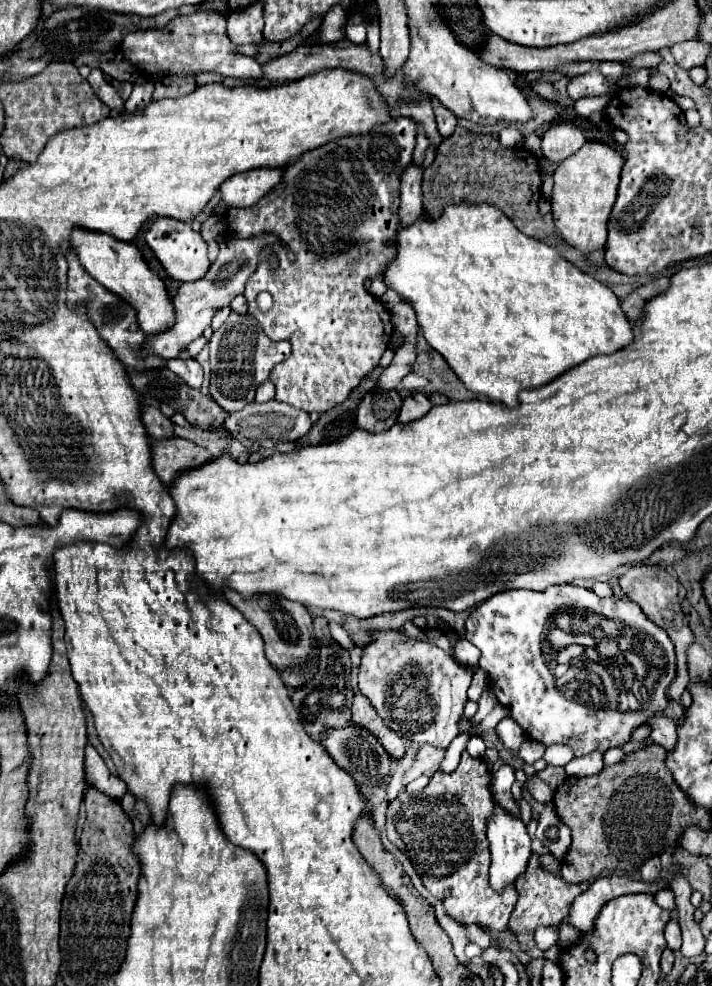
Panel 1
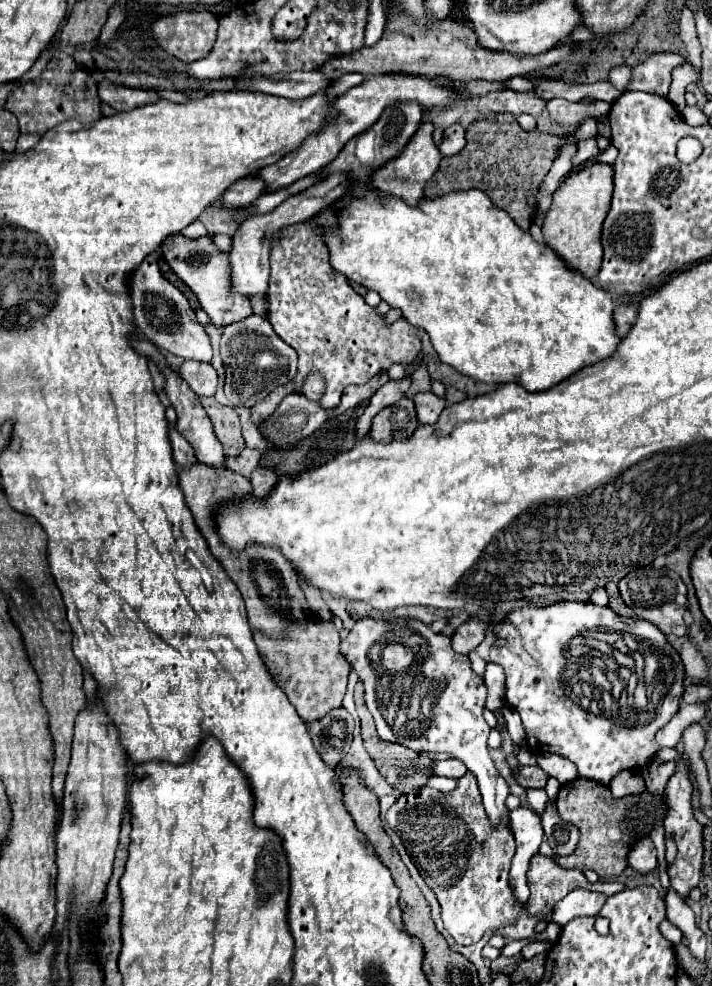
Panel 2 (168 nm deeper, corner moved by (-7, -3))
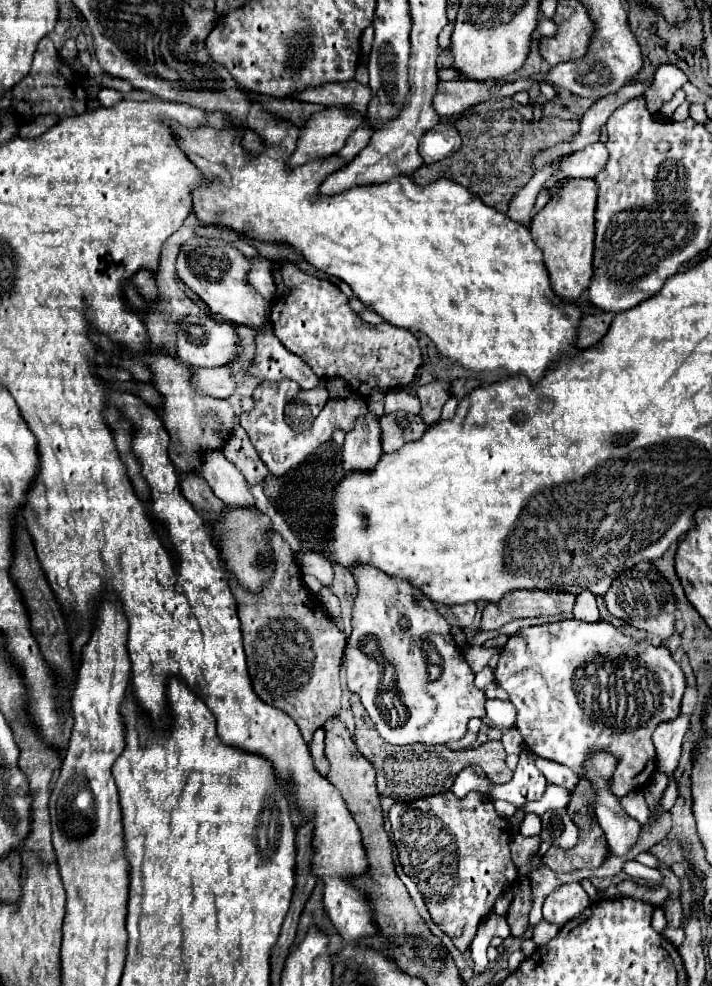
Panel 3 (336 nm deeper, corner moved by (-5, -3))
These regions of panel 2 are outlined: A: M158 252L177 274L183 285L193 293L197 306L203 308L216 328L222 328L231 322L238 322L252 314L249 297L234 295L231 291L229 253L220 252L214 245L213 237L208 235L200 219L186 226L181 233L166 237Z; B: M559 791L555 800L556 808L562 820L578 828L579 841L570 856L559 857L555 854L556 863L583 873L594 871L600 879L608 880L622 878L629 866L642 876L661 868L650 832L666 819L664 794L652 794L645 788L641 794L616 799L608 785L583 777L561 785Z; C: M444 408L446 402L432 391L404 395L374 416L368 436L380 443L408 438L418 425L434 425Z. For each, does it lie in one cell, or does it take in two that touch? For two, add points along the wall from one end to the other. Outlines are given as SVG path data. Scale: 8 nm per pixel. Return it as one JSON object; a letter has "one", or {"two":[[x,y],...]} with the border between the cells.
{"A":{"two":[[181,233],[188,237],[196,238],[201,235],[207,235]]},"B":{"two":[[649,837],[637,840],[630,847],[628,852],[629,865]]},"C":{"two":[[412,396],[416,420],[419,424]]}}

